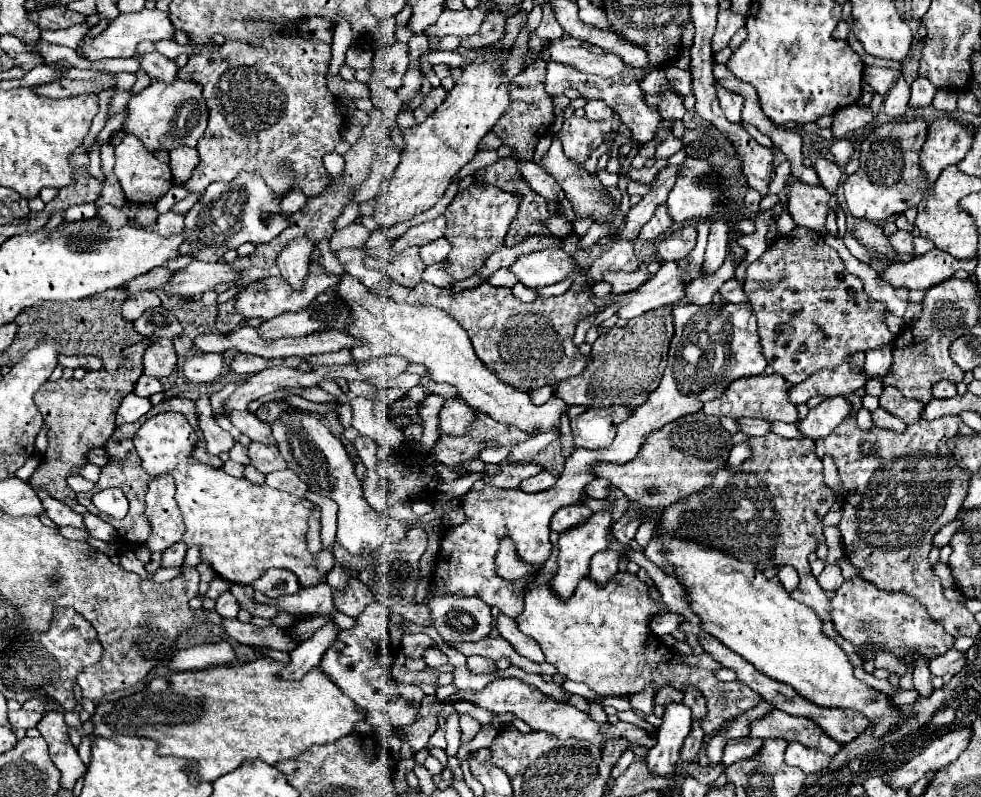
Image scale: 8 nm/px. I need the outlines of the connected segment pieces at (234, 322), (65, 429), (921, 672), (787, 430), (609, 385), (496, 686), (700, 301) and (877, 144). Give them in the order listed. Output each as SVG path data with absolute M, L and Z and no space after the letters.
M228 299L226 303L222 303L222 305L218 307L216 327L218 327L222 333L238 331L242 323L244 323L244 317L238 315L238 311L236 311L236 307L234 307L234 299Z
M150 339L128 347L126 361L118 369L116 375L108 375L106 369L88 371L80 381L78 379L58 379L46 381L46 385L34 395L34 401L44 417L48 427L48 451L42 457L36 473L32 475L30 485L46 489L54 499L74 505L76 493L66 485L66 477L74 475L76 467L86 463L86 453L92 447L104 447L110 435L116 429L114 411L118 411L118 403L134 391L134 383L142 375L142 355L148 347Z
M916 653L916 665L914 665L914 689L922 695L922 697L928 697L934 687L930 683L930 671L928 671L928 665L926 665L926 657L924 655L918 655Z
M772 423L770 431L776 433L776 435L780 435L780 437L786 437L786 439L794 439L800 433L798 427L796 427L796 423L794 425L790 425L790 423Z
M666 305L664 309L648 311L646 315L638 315L630 321L630 331L624 327L622 337L616 339L616 327L610 327L606 335L600 335L592 345L592 365L578 377L564 379L558 389L556 397L562 397L568 405L586 405L586 407L610 407L610 405L626 405L626 407L638 407L660 383L662 371L666 367L668 359L668 345L674 335L674 323L672 323L672 307Z
M514 677L494 679L482 691L458 691L452 697L448 697L448 701L456 701L456 699L470 701L470 703L474 703L478 707L484 707L484 709L490 709L494 713L514 713L518 719L526 721L534 731L546 731L546 733L552 733L560 739L578 737L578 739L588 739L592 743L602 743L606 739L626 737L630 743L638 743L638 745L644 745L644 747L652 747L656 743L656 739L652 739L644 729L640 729L636 725L630 725L630 723L624 723L624 721L618 721L616 725L596 723L596 721L590 719L588 713L582 713L572 705L556 703L550 695L544 695L538 689L532 689L524 681L514 679Z
M728 255L726 257L726 263L718 269L718 271L714 271L714 275L706 275L704 279L694 279L690 285L688 285L688 289L686 289L686 293L688 293L688 297L692 299L692 303L696 303L696 305L706 305L706 303L710 303L712 301L712 295L728 281L728 279L732 279L734 277L734 269L742 263L744 259L734 259L734 255Z
M922 117L910 121L900 119L878 125L862 139L858 147L860 167L844 181L844 197L846 205L852 207L852 215L880 223L890 215L916 207L926 195L930 195L932 187L920 165L920 147L926 137L926 127L928 123Z

